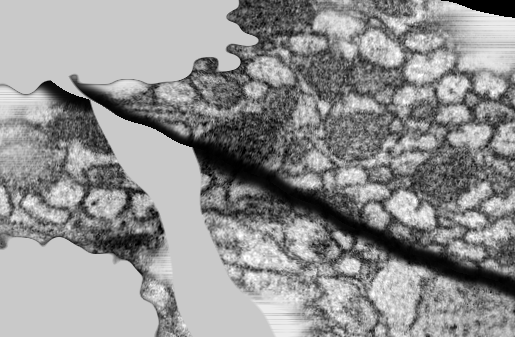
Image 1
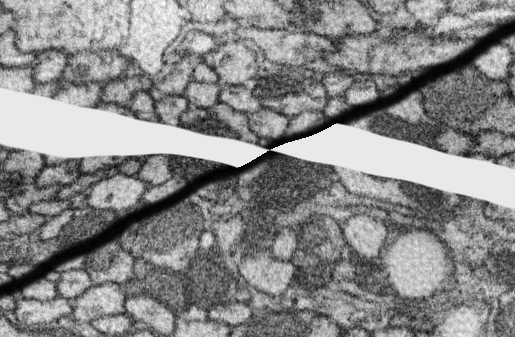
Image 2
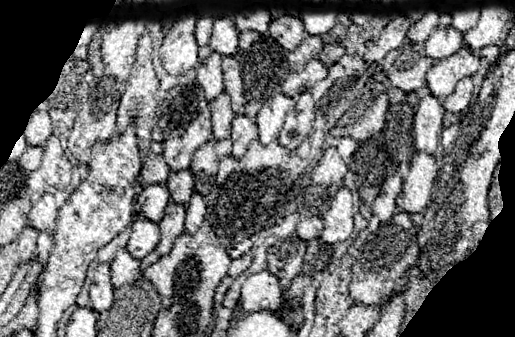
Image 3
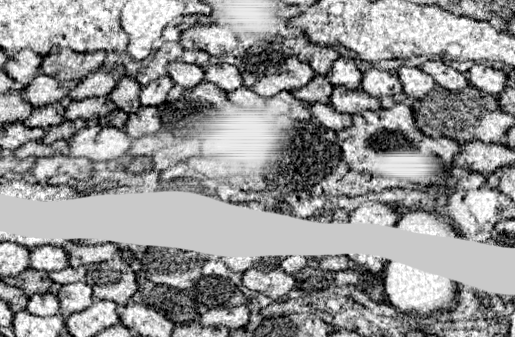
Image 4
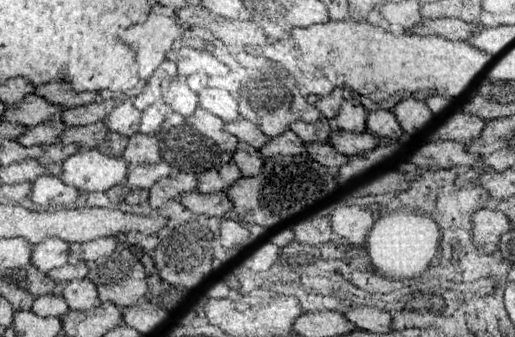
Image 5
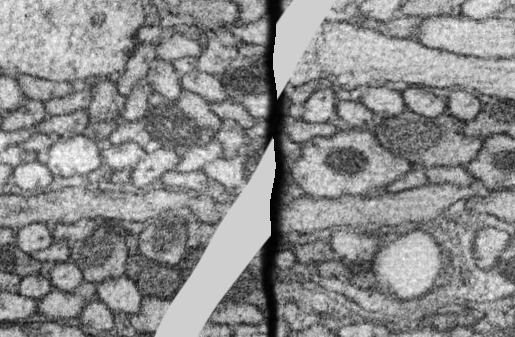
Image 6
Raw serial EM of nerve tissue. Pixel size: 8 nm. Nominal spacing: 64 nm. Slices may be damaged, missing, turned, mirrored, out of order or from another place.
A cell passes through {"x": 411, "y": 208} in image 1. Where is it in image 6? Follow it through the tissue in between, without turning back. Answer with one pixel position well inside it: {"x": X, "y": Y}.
{"x": 72, "y": 156}

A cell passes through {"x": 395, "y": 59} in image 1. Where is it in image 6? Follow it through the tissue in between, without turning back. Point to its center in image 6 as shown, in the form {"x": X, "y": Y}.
{"x": 121, "y": 295}

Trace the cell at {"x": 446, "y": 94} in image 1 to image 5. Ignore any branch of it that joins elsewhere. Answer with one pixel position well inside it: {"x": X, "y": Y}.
{"x": 81, "y": 295}

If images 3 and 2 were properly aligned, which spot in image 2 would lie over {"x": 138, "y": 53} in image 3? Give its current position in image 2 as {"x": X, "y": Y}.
{"x": 245, "y": 26}

